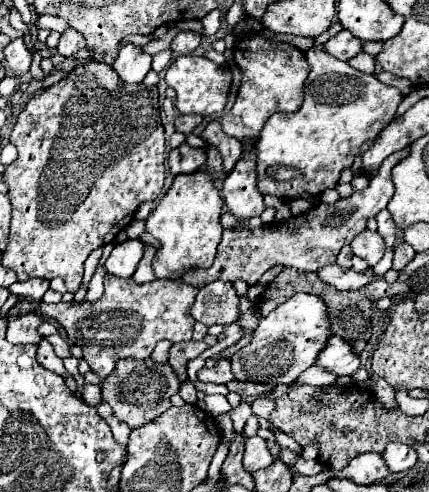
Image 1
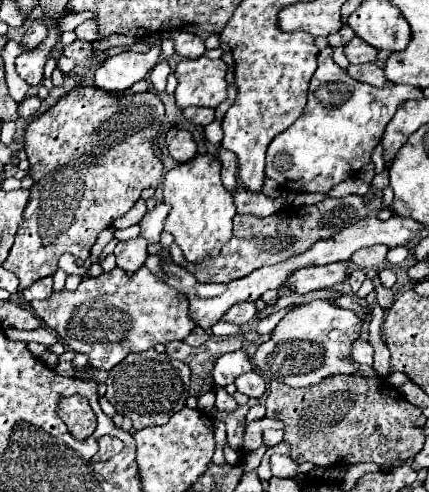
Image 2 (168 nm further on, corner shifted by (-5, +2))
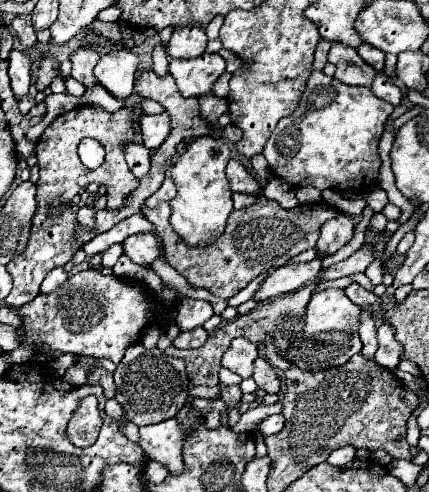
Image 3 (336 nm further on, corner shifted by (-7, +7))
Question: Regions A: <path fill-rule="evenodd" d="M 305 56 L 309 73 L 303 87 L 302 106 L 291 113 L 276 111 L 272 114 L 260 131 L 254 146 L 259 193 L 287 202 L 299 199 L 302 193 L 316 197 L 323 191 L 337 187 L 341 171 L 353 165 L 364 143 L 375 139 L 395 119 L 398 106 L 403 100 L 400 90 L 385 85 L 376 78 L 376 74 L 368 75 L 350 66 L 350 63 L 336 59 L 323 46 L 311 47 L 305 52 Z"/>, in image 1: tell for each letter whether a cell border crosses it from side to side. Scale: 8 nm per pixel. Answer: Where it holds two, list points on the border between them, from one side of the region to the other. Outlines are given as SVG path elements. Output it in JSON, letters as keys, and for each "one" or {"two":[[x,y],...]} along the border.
{"A":"one"}

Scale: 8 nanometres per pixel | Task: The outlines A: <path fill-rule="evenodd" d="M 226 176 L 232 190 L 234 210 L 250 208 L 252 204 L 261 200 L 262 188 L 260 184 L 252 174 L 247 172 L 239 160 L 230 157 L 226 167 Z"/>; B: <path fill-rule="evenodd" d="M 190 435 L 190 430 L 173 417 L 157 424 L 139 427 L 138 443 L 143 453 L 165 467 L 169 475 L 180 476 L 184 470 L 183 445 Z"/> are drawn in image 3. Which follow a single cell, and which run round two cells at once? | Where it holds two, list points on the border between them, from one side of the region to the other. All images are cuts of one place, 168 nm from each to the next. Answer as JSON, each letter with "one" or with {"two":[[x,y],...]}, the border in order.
{"A":{"two":[[232,193],[247,192],[261,193]]},"B":"one"}

